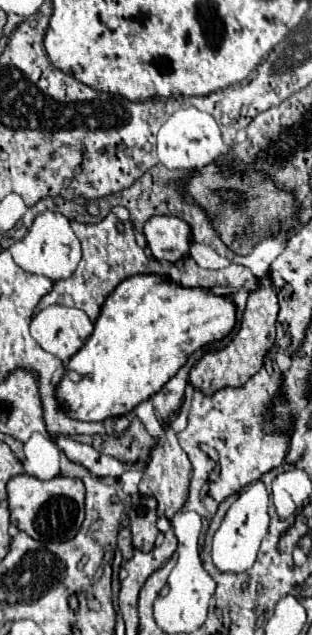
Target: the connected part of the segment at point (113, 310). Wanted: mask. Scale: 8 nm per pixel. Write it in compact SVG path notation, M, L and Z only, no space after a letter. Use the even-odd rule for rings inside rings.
M137 274L123 280L103 304L93 334L67 364L67 370L79 374L91 372L93 378L73 382L71 378L63 376L57 388L57 396L61 398L63 410L71 418L85 422L101 422L105 418L129 414L139 402L149 400L153 394L157 394L167 384L167 380L177 374L177 370L187 362L193 352L229 336L237 322L235 314L237 306L233 298L215 294L211 288L185 288L157 274Z

